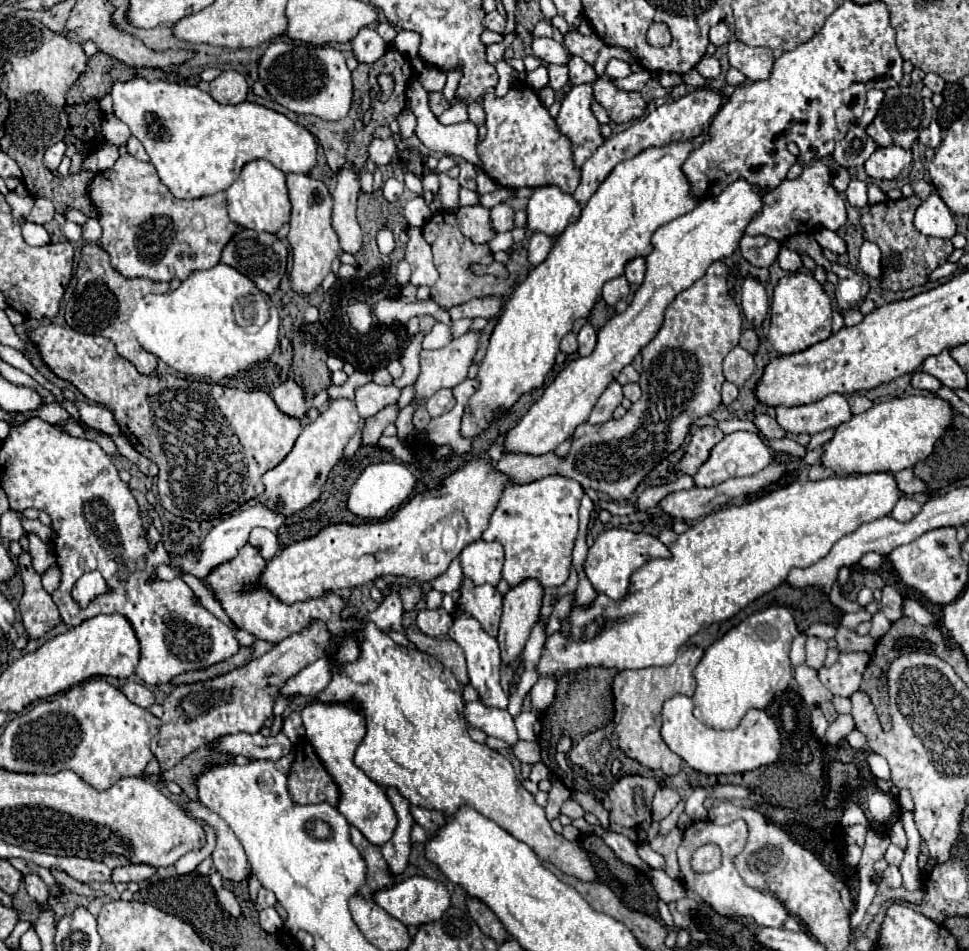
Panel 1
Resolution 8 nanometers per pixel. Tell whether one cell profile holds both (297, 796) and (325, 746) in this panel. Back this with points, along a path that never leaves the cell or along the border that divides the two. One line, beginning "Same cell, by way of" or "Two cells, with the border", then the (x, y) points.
Two cells, with the border (305, 737), (318, 753), (328, 774), (338, 784), (340, 803), (337, 808)

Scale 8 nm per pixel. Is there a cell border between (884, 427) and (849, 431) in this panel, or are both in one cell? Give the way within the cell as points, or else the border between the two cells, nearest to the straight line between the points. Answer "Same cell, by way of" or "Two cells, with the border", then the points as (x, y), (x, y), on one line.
Same cell, by way of (882, 429)

